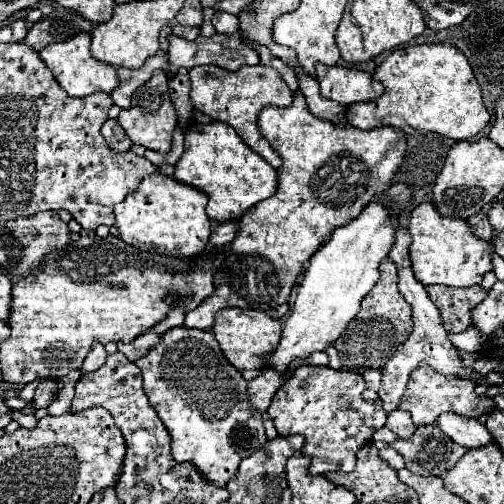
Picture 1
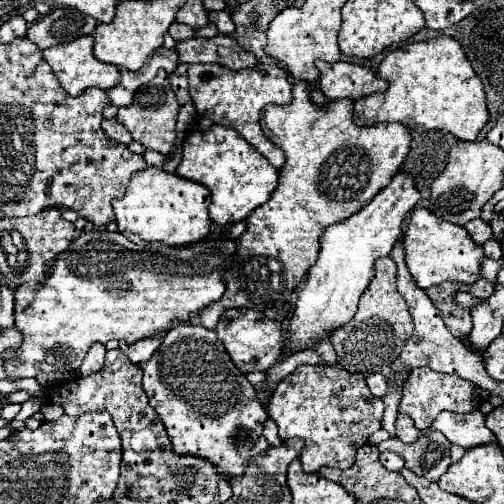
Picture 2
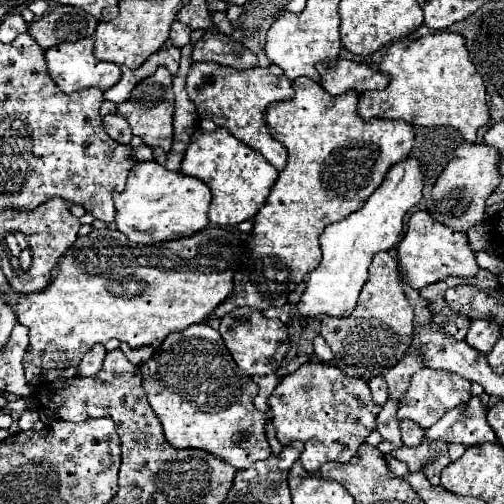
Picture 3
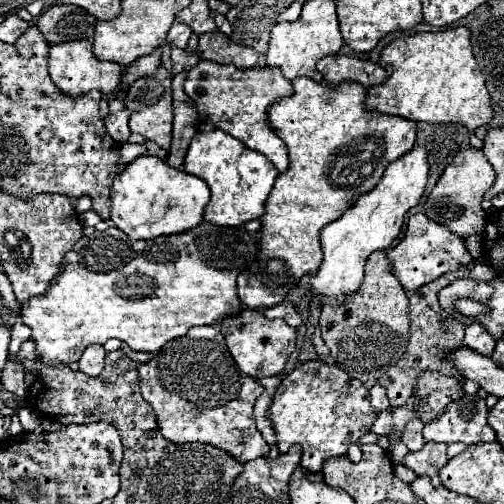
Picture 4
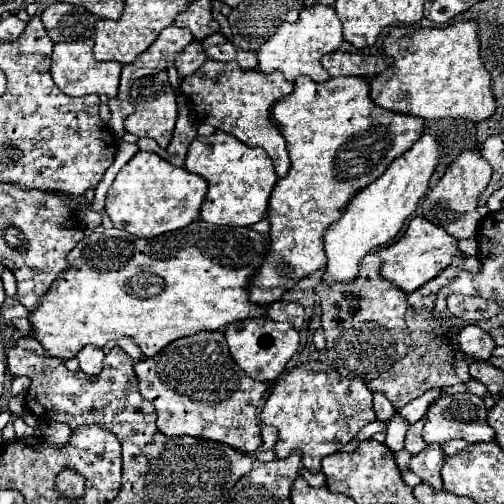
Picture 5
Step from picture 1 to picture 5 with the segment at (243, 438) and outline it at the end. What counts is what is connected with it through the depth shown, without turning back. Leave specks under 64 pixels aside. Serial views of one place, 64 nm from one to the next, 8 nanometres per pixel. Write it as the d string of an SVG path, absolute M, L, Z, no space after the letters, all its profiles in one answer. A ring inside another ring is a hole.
M218 330L216 332L196 332L194 336L170 342L154 358L146 358L142 362L136 362L134 370L138 376L140 394L146 400L150 400L156 408L156 414L158 414L156 424L158 424L162 434L206 438L206 440L226 444L238 452L252 454L252 456L262 446L256 410L260 406L262 394L266 392L266 384L252 380L246 372L242 372L236 366L236 362L230 356L230 350L226 346L226 338L222 332L218 332Z

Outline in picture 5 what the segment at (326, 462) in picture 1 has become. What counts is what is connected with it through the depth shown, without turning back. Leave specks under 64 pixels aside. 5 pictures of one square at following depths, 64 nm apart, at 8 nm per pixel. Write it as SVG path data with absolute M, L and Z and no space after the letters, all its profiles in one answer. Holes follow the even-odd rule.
M304 362L278 378L260 412L260 420L278 428L278 442L274 446L276 458L300 450L304 468L316 474L320 472L324 456L340 452L344 444L348 444L366 424L374 422L376 416L372 410L372 392L360 378L344 378L324 362Z

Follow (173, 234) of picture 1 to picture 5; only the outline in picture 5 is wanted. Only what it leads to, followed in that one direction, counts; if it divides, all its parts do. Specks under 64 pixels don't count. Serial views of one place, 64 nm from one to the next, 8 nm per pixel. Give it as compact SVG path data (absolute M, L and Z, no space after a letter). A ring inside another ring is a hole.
M138 152L116 176L112 188L106 194L106 208L104 212L112 218L114 226L120 230L126 230L128 234L136 238L154 238L164 232L174 232L180 228L186 228L200 216L200 206L206 200L206 180L202 176L190 174L184 168L176 168L164 158L160 158L154 152Z

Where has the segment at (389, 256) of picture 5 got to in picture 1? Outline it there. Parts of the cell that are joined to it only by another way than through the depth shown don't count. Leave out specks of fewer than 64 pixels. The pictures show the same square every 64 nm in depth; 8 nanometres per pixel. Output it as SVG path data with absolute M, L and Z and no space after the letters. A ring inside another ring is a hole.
M424 202L412 210L408 232L412 236L410 260L414 276L424 286L428 284L444 284L454 288L474 286L480 284L484 274L492 270L490 244L474 236L466 220L454 216L440 216L440 212L430 202Z

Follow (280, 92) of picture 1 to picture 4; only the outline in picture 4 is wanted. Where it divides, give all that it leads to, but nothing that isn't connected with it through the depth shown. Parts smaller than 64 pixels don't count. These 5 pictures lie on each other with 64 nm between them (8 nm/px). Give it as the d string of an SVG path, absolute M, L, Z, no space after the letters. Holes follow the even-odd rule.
M202 60L194 68L190 68L186 82L186 94L196 104L202 122L214 124L216 128L228 132L230 136L244 142L250 150L264 152L264 156L284 172L288 168L288 150L286 144L274 136L272 128L268 126L268 108L278 100L294 94L292 82L286 80L280 68L252 68L252 70L236 70L236 66L224 66L216 62Z

